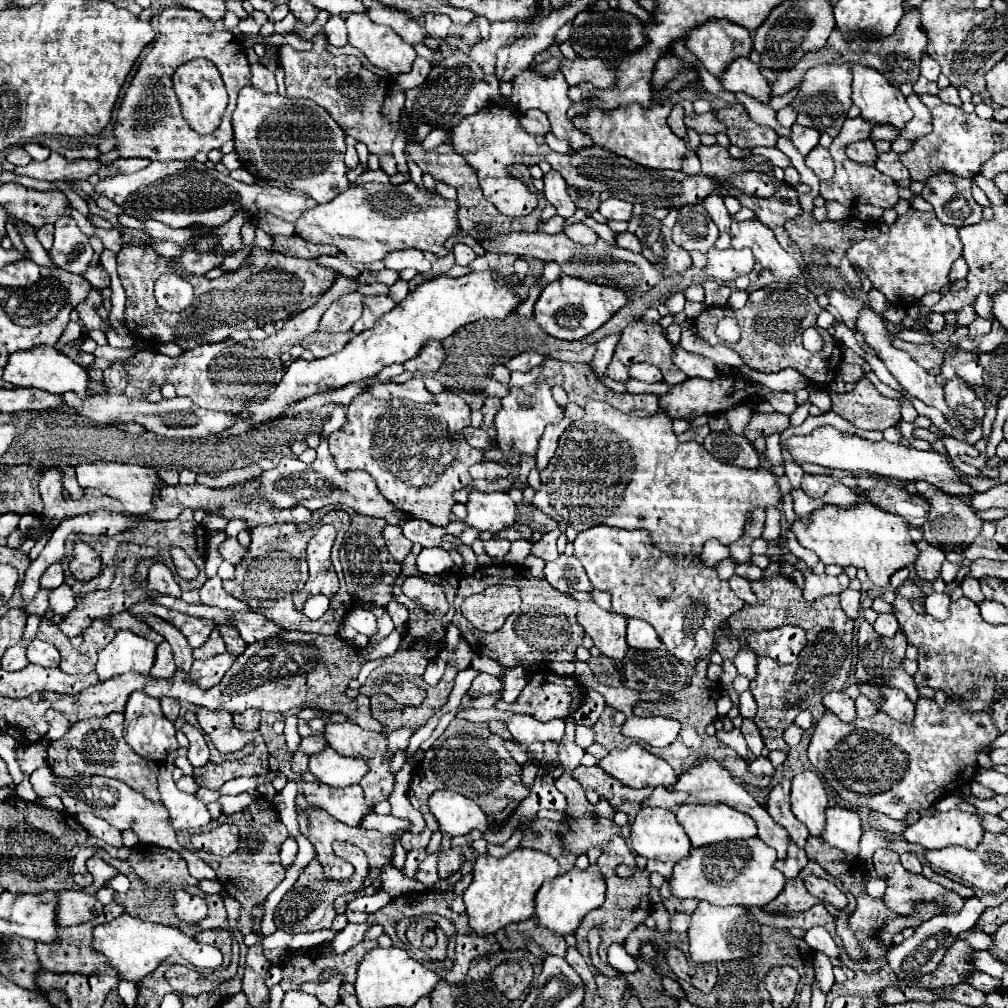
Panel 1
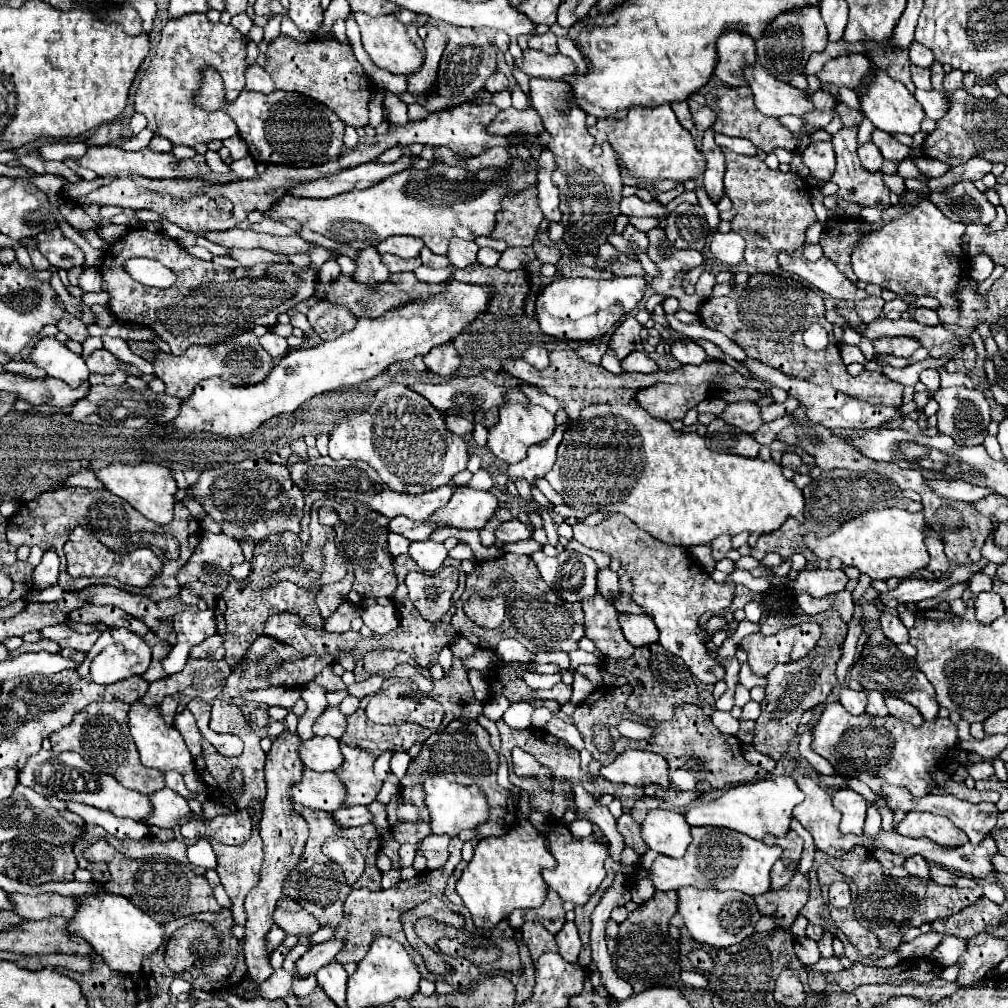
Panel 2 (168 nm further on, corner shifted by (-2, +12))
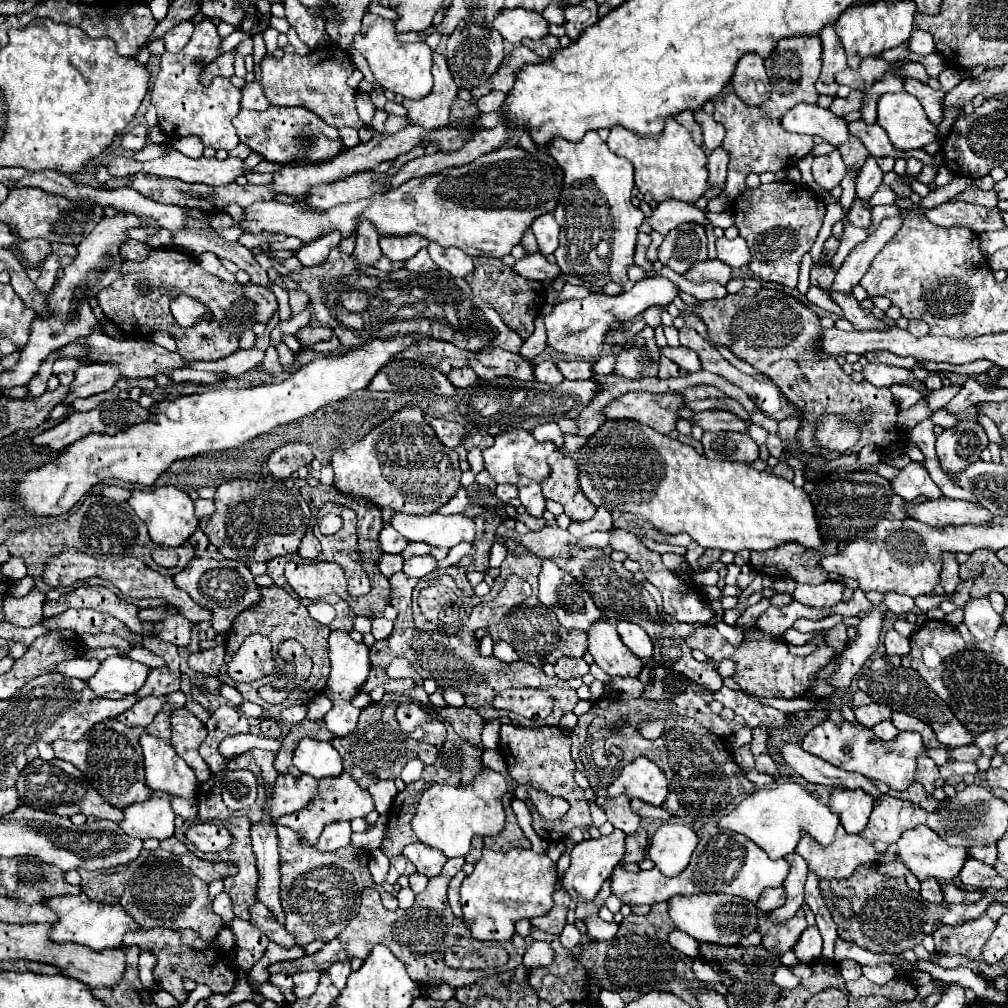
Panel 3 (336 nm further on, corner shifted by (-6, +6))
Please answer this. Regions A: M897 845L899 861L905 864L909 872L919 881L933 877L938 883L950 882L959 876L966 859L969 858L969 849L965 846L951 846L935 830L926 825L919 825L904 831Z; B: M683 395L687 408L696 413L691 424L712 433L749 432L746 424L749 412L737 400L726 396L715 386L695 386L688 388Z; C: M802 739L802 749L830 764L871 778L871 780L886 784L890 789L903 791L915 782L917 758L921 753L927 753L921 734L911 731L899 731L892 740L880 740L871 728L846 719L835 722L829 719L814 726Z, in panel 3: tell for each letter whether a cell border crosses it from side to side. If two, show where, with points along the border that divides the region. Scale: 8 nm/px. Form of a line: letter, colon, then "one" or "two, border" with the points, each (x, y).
A: one
B: two, border (696, 413), (713, 408), (725, 409), (732, 411), (745, 421)
C: one

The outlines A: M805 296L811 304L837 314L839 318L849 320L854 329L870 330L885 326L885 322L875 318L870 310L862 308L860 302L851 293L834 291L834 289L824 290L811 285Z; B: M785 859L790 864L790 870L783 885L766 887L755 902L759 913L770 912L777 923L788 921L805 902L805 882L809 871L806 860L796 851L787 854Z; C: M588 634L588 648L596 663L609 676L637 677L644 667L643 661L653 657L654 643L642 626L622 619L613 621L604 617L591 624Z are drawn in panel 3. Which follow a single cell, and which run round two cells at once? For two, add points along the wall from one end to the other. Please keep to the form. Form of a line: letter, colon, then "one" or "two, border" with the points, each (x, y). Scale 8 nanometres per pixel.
A: two, border (826, 290), (827, 295), (841, 309), (843, 317)
B: two, border (783, 885), (784, 902), (770, 912)
C: two, border (616, 622), (614, 624), (620, 640), (643, 660)

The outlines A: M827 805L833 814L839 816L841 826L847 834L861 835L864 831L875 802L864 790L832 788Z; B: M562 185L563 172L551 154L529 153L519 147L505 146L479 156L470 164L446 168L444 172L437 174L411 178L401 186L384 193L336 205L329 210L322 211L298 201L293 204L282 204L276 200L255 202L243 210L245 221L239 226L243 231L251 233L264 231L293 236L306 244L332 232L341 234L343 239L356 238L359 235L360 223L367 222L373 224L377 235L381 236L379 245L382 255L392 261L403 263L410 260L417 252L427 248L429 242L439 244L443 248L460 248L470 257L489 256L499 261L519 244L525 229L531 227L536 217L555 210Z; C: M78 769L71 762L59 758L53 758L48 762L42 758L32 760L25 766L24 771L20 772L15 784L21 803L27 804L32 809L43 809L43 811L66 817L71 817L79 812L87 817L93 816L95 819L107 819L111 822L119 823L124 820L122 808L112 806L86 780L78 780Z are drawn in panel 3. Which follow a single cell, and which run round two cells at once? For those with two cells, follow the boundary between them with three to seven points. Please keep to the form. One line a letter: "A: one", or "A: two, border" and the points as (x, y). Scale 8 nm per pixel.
A: one
B: two, border (381, 238), (384, 235), (419, 234), (429, 241)
C: one

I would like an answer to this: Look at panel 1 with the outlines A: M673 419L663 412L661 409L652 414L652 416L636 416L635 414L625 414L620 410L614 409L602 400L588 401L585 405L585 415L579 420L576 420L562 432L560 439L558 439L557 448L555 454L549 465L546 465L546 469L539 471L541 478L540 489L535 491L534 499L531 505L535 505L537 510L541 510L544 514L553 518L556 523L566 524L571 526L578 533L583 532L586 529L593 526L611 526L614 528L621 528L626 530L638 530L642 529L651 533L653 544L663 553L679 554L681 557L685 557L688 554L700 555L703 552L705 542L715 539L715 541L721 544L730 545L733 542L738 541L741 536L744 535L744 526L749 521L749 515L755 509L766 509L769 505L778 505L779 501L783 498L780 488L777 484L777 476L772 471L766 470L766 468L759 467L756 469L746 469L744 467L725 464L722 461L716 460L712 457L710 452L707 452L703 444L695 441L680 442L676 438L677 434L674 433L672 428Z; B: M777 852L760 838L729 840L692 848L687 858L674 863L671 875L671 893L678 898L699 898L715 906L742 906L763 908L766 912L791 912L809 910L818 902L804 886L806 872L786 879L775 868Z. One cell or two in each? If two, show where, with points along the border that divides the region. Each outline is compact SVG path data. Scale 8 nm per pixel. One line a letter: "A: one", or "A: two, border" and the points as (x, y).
A: one
B: two, border (787, 879), (785, 886), (773, 900), (762, 907)

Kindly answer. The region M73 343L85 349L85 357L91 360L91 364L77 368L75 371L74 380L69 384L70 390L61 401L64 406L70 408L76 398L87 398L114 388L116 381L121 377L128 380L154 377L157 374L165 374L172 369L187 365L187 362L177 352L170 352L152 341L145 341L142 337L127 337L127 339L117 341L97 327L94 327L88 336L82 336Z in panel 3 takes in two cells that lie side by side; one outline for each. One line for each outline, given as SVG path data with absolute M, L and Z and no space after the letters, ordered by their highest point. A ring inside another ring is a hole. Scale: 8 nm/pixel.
M94 327L88 333L88 336L82 336L74 340L73 343L85 349L85 357L88 357L91 363L113 365L117 371L120 371L121 377L125 377L128 380L154 377L157 374L165 374L172 369L187 365L187 362L177 352L170 352L163 346L152 343L152 341L145 341L142 337L127 337L127 339L117 341L111 338L110 335L104 334L97 327Z
M91 363L77 368L74 380L69 384L70 390L61 403L71 408L76 398L87 398L107 392L115 387L116 381L120 378L120 371L113 365Z

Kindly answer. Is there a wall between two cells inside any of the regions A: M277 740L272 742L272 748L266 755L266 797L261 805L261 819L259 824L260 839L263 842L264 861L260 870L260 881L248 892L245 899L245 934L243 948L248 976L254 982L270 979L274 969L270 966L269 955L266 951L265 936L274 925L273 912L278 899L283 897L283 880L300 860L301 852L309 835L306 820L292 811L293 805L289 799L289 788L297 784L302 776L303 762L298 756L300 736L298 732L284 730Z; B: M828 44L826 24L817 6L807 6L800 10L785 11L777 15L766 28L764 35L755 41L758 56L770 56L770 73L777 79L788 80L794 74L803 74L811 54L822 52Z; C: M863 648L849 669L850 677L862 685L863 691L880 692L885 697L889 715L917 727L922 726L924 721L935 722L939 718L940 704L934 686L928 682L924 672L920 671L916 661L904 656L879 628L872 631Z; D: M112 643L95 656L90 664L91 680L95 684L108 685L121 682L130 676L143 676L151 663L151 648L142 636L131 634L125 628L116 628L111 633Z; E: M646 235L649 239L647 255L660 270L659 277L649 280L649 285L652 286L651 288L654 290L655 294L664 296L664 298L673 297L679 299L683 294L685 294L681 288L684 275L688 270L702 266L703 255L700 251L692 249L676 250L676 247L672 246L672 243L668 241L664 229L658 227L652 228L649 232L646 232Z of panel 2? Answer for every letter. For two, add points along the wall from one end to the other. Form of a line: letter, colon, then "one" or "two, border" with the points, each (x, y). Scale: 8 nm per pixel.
A: one
B: one
C: two, border (885, 697), (891, 695), (907, 701), (925, 720)
D: one
E: one

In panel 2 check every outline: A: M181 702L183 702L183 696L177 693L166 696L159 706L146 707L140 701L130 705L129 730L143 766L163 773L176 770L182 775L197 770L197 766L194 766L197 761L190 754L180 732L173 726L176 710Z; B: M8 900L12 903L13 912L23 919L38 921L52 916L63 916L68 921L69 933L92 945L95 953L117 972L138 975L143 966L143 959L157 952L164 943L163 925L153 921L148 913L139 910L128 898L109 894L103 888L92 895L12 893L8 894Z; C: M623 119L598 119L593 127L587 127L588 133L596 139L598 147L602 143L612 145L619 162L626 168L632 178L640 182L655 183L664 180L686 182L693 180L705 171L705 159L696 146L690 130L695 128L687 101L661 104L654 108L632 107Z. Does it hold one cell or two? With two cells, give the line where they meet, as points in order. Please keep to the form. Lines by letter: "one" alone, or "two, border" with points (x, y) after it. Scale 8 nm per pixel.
A: two, border (159, 706), (159, 714), (163, 720), (168, 725), (172, 725)
B: two, border (72, 896), (77, 905), (69, 921)
C: two, border (671, 103), (670, 107), (677, 121), (689, 131)

